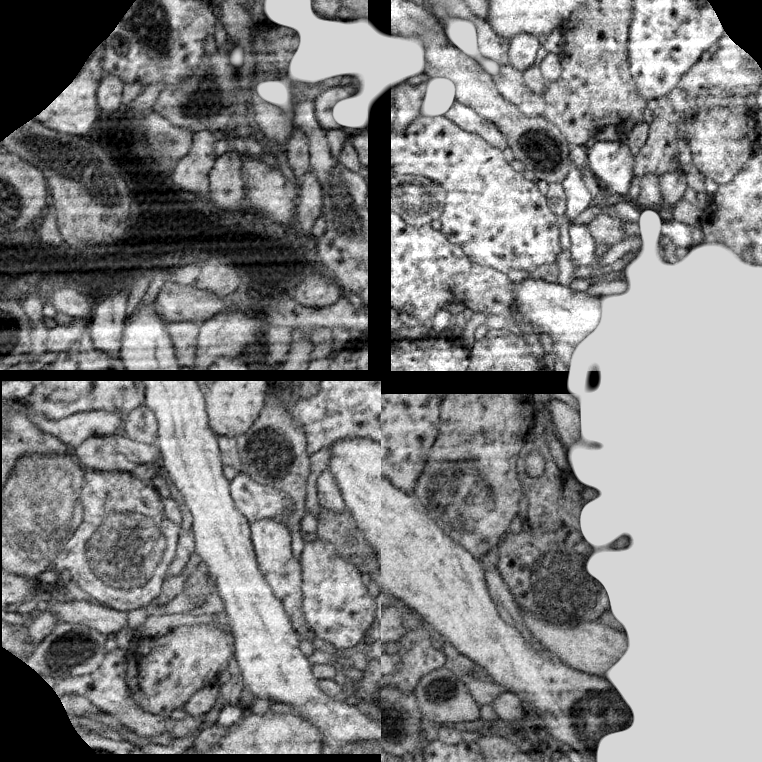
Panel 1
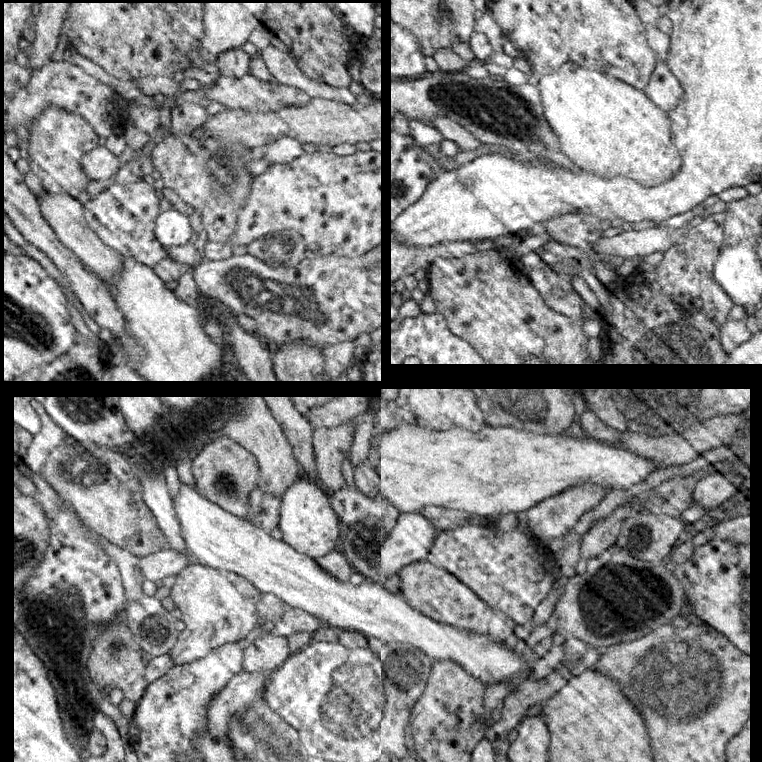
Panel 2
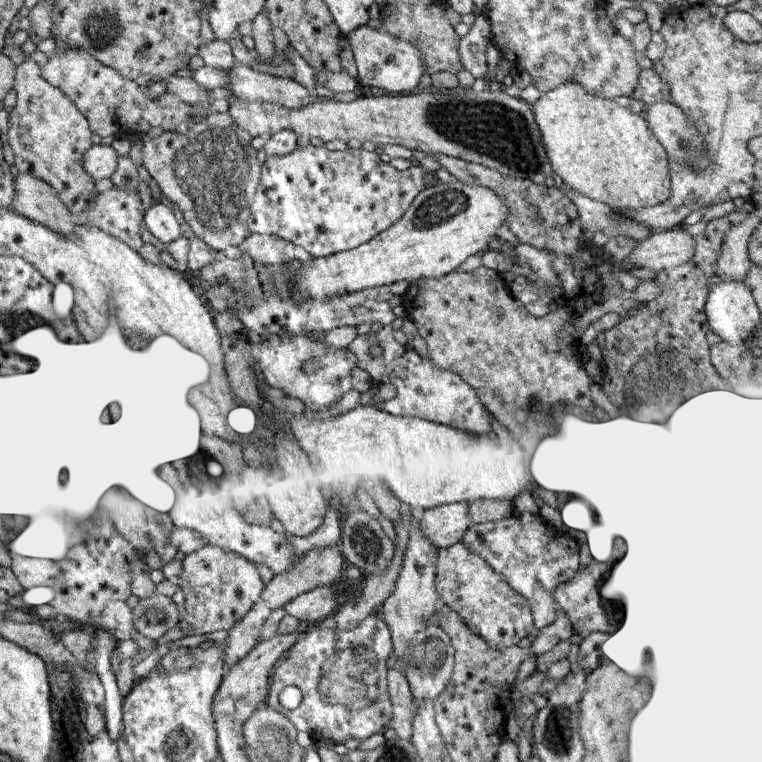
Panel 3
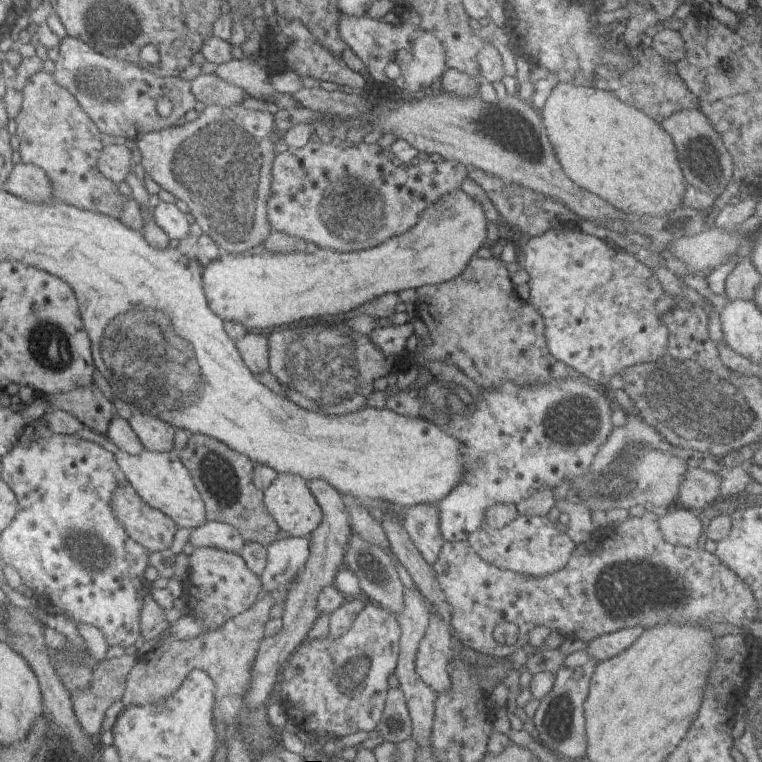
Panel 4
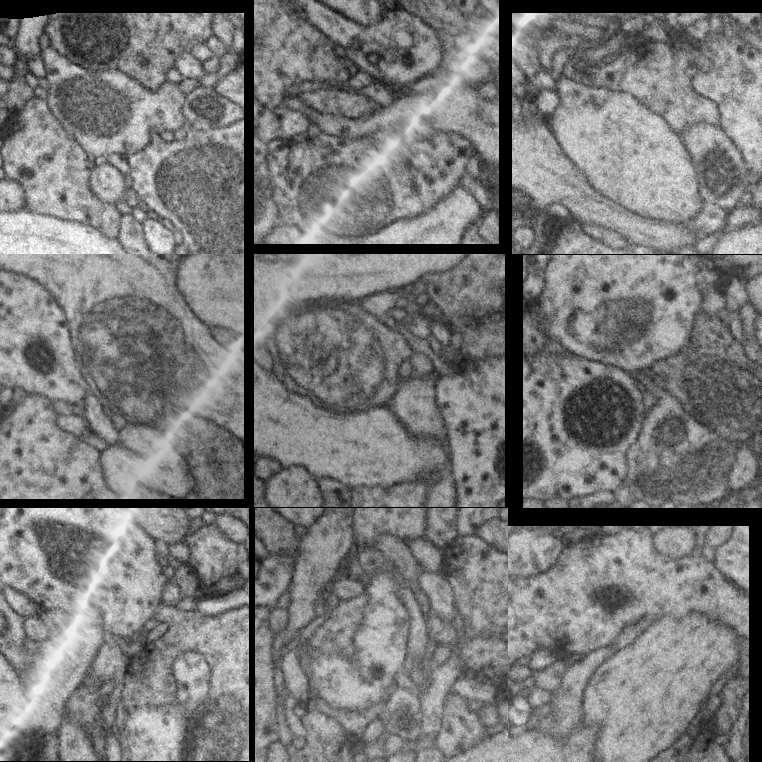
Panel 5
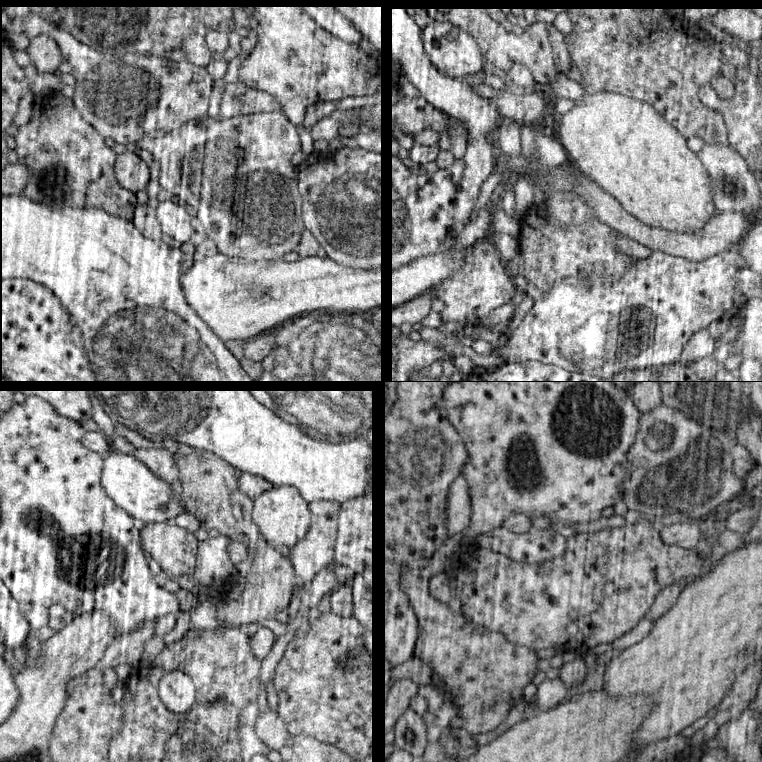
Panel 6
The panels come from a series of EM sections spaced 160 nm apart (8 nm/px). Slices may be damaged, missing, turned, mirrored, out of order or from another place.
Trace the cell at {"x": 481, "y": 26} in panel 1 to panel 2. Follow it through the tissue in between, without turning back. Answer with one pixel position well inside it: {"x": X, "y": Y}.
{"x": 249, "y": 93}

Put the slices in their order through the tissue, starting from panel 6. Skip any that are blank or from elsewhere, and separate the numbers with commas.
6, 5, 4, 3, 2, 1

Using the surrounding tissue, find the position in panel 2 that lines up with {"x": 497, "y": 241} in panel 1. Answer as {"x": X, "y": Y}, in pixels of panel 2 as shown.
{"x": 363, "y": 218}

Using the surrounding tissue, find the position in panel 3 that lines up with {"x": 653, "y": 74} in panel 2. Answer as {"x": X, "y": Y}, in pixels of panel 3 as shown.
{"x": 636, "y": 92}

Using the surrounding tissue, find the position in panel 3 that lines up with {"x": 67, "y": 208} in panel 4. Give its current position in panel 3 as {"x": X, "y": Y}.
{"x": 60, "y": 209}

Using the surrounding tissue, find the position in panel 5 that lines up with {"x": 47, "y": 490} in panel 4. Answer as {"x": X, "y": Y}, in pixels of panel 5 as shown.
{"x": 31, "y": 489}

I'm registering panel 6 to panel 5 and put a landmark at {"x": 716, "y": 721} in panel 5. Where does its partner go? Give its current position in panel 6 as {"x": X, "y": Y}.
{"x": 727, "y": 713}

